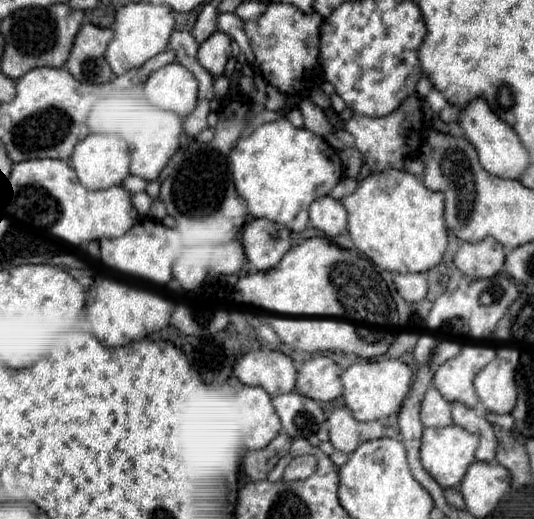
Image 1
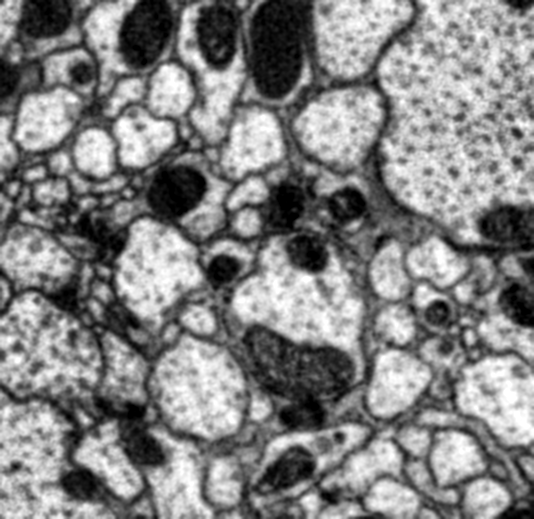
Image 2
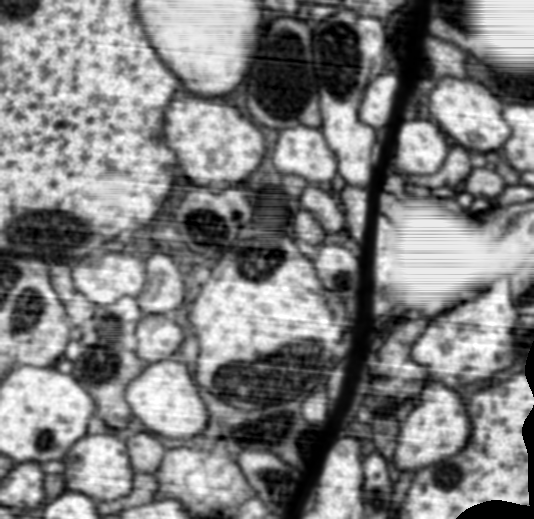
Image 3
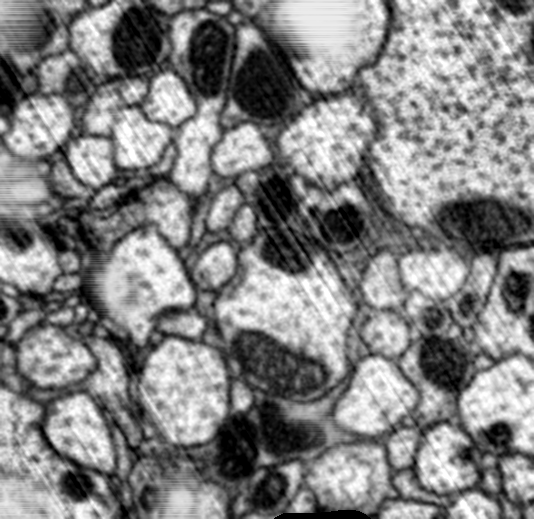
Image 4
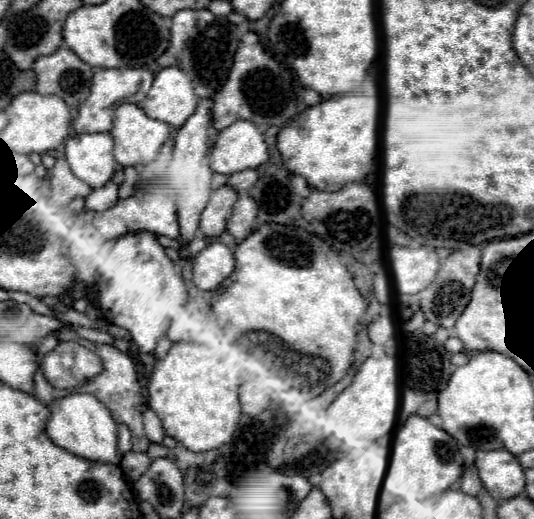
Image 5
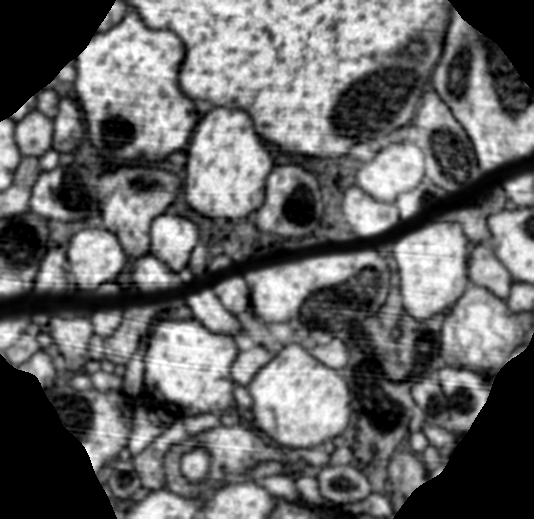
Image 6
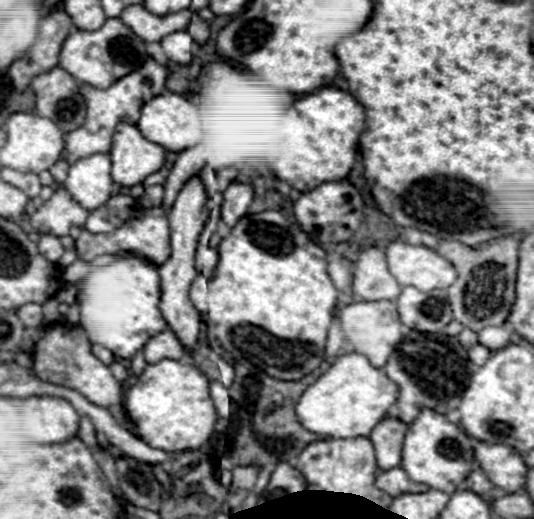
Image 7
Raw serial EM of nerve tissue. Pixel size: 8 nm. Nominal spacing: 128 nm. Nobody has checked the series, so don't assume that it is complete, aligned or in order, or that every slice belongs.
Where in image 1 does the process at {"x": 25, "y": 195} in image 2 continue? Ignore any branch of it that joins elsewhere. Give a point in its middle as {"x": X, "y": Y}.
{"x": 247, "y": 11}

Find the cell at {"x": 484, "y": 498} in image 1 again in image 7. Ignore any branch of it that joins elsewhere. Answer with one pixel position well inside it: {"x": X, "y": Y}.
{"x": 466, "y": 515}

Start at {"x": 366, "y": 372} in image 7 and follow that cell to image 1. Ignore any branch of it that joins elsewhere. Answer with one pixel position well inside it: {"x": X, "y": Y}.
{"x": 374, "y": 391}

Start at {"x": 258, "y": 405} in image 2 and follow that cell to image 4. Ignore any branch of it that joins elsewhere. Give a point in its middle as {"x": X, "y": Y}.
{"x": 242, "y": 395}

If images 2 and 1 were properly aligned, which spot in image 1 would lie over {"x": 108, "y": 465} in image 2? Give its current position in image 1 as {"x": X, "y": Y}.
{"x": 483, "y": 128}

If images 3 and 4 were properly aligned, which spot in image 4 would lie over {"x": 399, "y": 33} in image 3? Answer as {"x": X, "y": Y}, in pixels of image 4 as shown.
{"x": 157, "y": 26}

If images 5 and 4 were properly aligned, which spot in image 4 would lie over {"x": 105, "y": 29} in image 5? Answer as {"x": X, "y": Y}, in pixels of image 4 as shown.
{"x": 104, "y": 33}

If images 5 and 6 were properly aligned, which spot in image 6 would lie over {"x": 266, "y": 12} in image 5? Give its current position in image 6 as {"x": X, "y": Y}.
{"x": 84, "y": 121}

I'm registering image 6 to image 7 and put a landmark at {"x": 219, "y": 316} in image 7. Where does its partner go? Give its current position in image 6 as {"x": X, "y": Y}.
{"x": 282, "y": 319}

